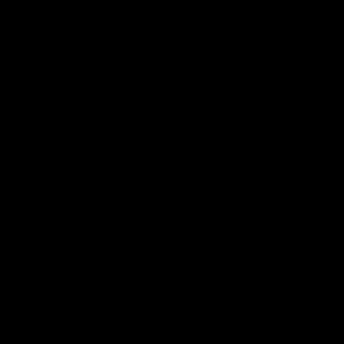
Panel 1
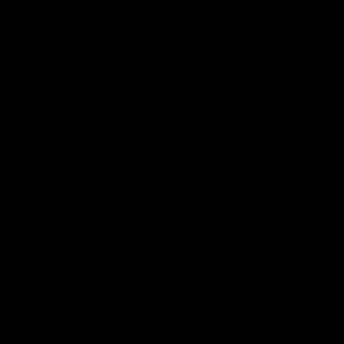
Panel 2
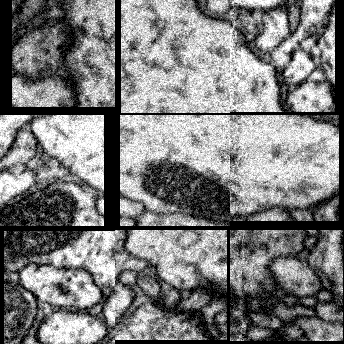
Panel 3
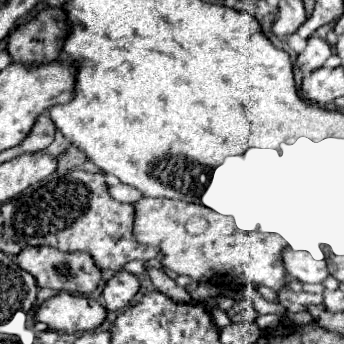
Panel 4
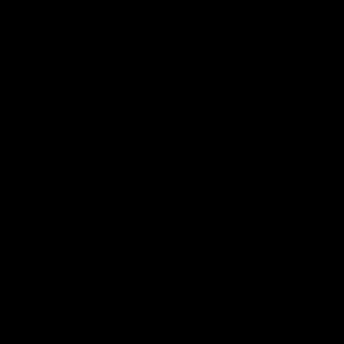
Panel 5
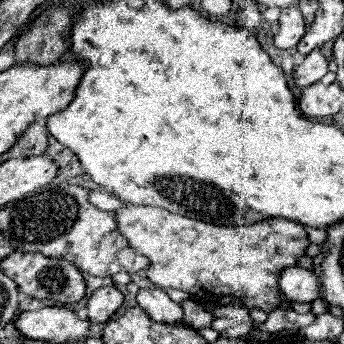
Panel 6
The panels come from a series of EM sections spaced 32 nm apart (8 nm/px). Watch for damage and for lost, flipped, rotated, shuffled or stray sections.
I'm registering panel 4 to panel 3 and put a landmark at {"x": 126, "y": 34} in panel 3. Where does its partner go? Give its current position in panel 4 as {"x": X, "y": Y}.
{"x": 125, "y": 19}

